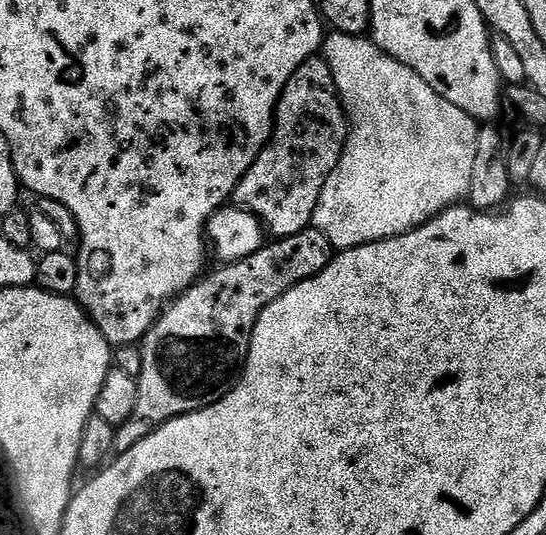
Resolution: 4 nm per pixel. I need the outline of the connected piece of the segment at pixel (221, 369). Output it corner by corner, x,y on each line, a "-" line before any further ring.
312,227
297,235
272,240
245,259
220,264
220,269
212,273
210,270
179,294
159,314
159,320
139,345
141,375
137,378
137,407
116,428
114,452
129,451
165,423
225,399
243,378
261,311
293,287
325,271
332,256
329,239

